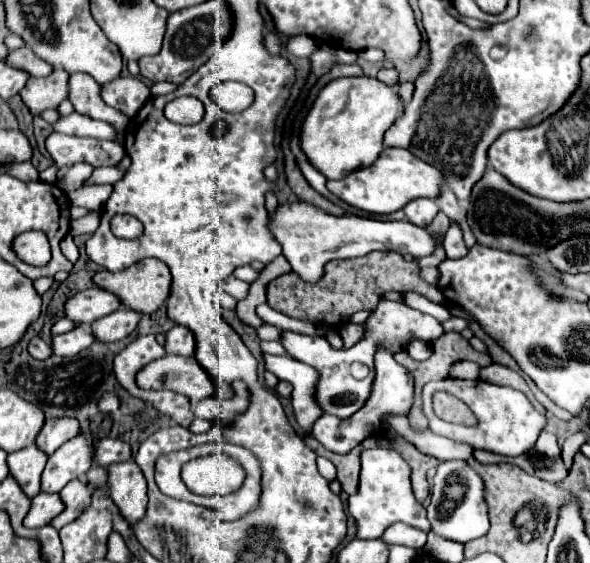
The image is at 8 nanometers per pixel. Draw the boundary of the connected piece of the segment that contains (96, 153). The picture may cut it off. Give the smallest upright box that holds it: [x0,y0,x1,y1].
[47,132,125,168]

